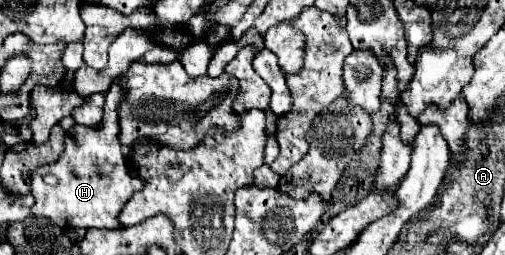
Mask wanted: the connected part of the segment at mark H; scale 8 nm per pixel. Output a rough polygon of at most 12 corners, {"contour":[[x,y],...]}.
{"contour":[[117,79],[97,129],[73,125],[31,175],[33,215],[117,229],[145,187],[119,145]]}

